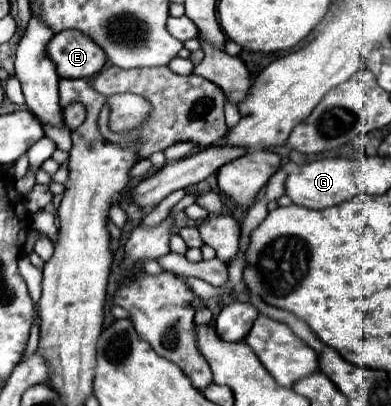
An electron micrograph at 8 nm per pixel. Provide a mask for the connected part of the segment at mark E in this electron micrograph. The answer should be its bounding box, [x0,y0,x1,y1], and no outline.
[48,30,106,78]

